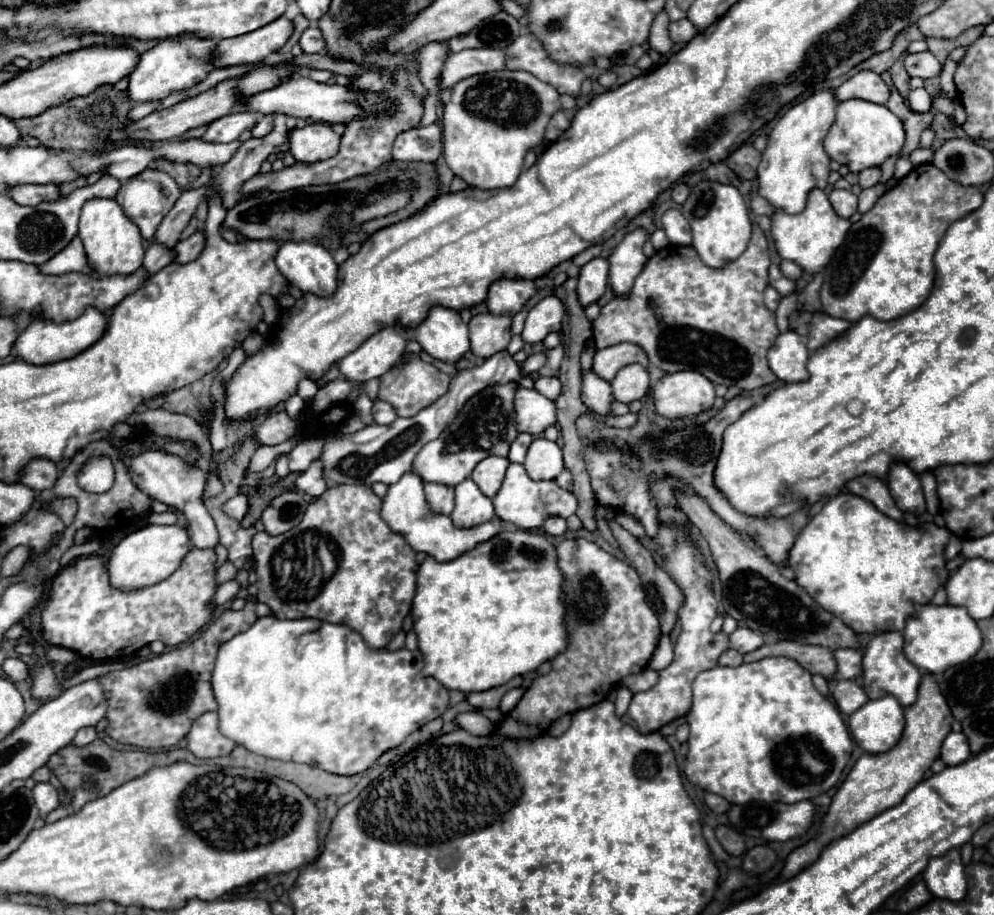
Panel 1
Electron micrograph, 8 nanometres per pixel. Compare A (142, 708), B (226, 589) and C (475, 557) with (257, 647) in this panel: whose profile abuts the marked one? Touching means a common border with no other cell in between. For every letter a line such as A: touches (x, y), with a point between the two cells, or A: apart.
A: touches (216, 657)
B: apart
C: touches (430, 676)

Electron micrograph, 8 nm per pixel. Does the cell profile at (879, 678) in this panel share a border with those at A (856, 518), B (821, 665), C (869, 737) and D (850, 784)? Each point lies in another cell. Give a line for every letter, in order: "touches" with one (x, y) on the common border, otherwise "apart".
A: touches (887, 631)
B: apart
C: touches (886, 695)
D: touches (916, 693)

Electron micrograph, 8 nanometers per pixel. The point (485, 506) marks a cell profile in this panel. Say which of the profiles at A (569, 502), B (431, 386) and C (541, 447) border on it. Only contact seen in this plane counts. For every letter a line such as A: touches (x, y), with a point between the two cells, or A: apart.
A: touches (493, 508)
B: apart
C: apart

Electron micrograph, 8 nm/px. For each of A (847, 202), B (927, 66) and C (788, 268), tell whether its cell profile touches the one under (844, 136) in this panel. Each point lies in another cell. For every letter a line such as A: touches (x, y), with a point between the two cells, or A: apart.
A: apart
B: apart
C: apart

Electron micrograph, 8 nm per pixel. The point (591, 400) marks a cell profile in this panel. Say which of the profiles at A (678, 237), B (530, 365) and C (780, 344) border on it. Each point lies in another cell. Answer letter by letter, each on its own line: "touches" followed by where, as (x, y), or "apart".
A: apart
B: apart
C: apart

